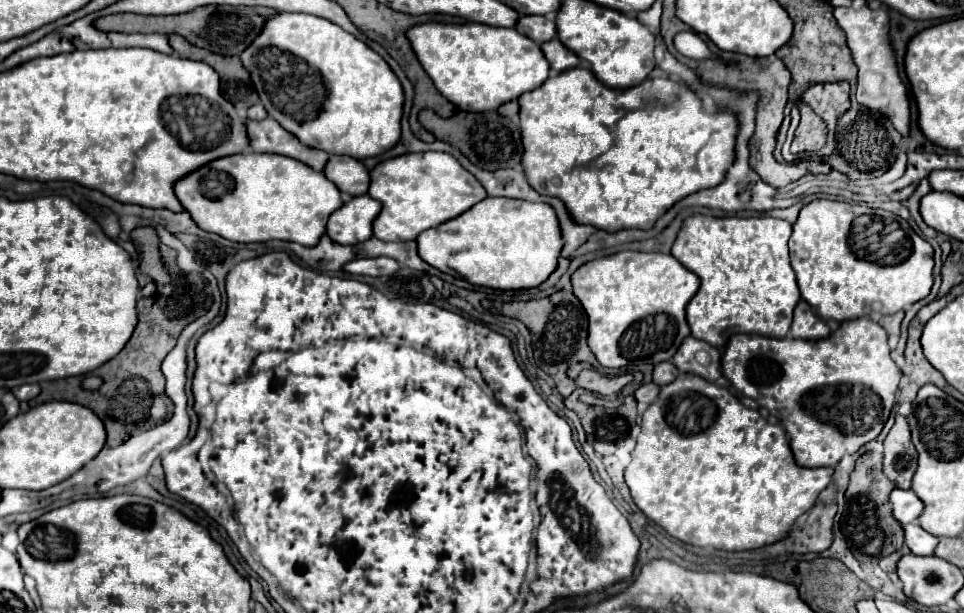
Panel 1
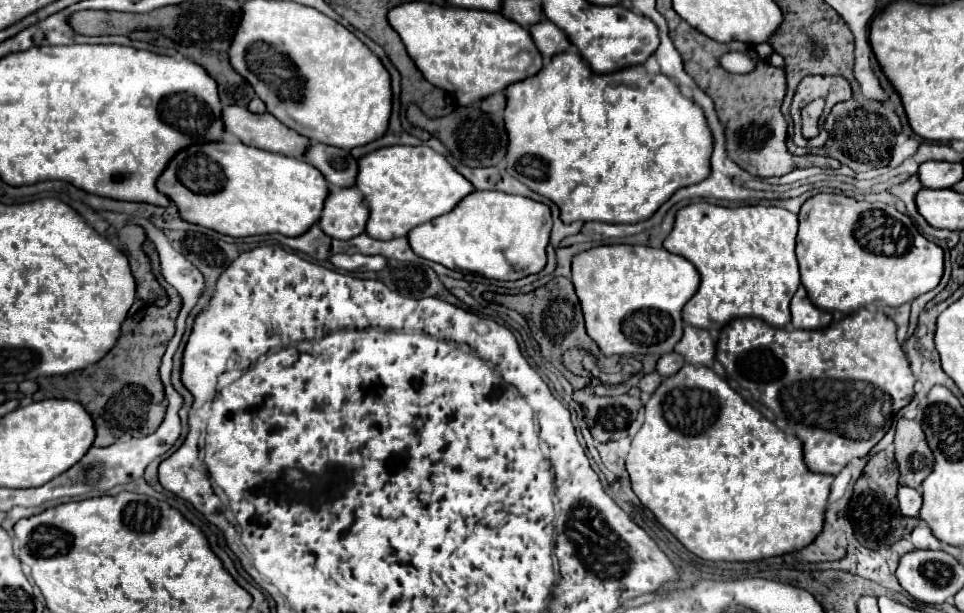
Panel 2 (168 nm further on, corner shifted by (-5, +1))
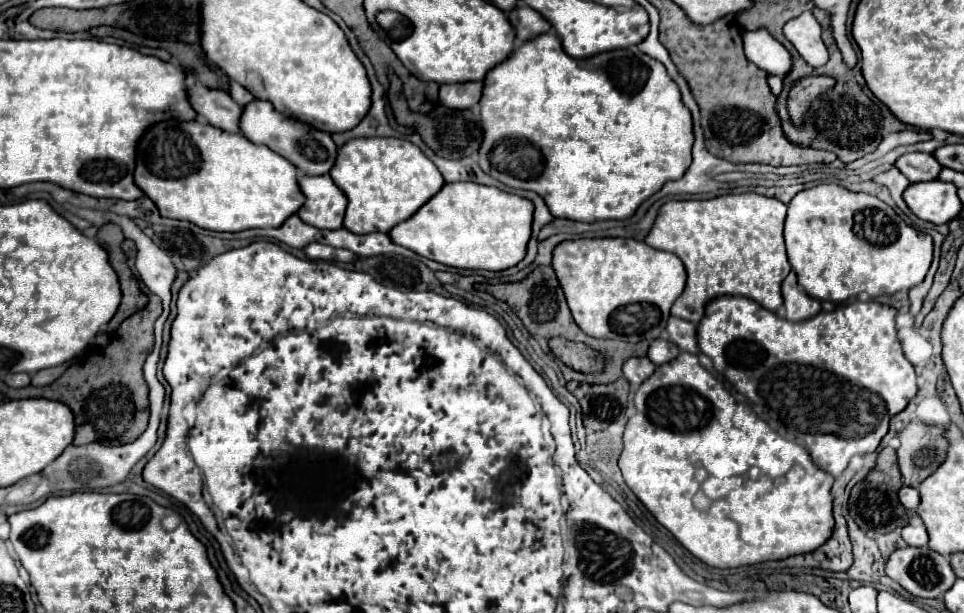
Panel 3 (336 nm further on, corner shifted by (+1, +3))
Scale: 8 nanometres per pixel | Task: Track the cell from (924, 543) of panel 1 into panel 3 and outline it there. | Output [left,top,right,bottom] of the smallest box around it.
[901,517,929,547]

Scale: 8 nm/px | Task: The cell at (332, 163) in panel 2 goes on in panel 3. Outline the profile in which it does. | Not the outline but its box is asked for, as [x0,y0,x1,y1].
[241,101,337,175]

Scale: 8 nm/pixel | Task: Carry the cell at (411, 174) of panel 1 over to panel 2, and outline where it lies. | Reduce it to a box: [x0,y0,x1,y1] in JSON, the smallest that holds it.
[355,145,475,239]

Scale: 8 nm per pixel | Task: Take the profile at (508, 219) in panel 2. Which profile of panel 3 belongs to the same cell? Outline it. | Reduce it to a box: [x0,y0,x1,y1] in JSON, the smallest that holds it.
[389,183,533,271]

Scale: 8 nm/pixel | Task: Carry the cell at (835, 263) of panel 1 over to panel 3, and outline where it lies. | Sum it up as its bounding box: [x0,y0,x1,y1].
[785,185,933,305]

